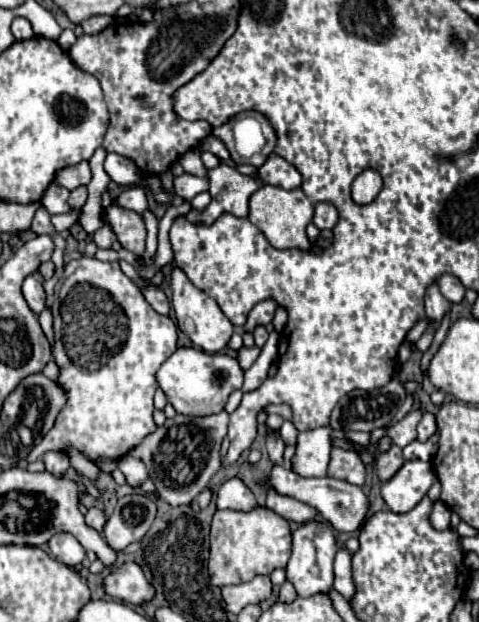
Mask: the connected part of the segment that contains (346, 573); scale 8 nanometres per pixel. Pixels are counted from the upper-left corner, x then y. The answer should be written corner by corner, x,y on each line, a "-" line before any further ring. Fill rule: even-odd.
340,549
334,561
334,589
346,601
352,601
356,593
356,587
352,581
352,569
350,569
350,553
346,549

